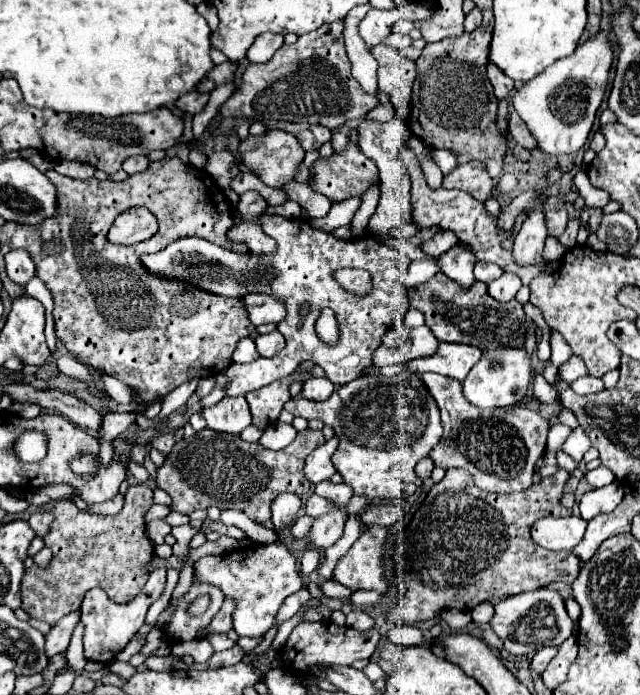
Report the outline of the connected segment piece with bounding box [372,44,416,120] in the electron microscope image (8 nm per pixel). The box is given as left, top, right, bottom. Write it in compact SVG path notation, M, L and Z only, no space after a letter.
M384 44L374 46L372 56L378 60L378 90L390 96L394 116L404 120L410 112L410 94L416 78L416 64L404 60L398 50Z

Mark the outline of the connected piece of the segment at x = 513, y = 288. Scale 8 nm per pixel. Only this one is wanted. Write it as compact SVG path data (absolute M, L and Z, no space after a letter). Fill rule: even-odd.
M506 272L506 274L502 274L502 278L488 284L488 294L498 302L510 302L516 296L516 292L520 290L520 286L522 286L520 278L516 274Z

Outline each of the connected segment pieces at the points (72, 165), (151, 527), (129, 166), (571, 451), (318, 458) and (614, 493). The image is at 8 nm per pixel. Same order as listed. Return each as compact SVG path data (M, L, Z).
M58 162L56 166L54 166L54 170L56 172L60 172L60 174L64 174L64 176L72 176L72 178L80 178L80 180L90 180L90 178L94 178L94 168L92 166L88 166L88 164L82 164L82 162Z
M154 520L154 522L146 522L144 534L152 546L160 546L160 544L164 544L164 536L170 534L170 530L172 530L172 526L166 520Z
M134 156L134 158L128 158L122 168L124 168L128 174L136 174L136 172L144 172L144 170L148 168L148 164L150 164L148 158L144 158L144 156Z
M576 428L572 430L572 434L568 436L568 440L564 442L564 452L574 460L574 462L580 462L584 452L590 448L590 440L586 438L586 432L582 428Z
M332 438L332 440L324 442L322 446L318 446L318 448L306 458L304 474L306 474L306 478L308 478L312 484L330 480L330 476L336 472L336 470L334 470L334 464L332 464L332 454L336 452L336 446L338 446L338 440Z
M612 482L610 486L586 492L580 500L580 516L586 522L590 522L598 514L608 514L620 504L622 496L624 496L624 490L620 482Z

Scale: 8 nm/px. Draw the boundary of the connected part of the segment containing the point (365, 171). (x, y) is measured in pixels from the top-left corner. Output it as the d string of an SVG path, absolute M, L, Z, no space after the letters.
M348 142L344 152L334 152L328 158L318 158L312 164L312 190L324 194L330 202L340 202L350 196L362 196L370 186L378 184L378 168L374 160L366 158L356 142Z

